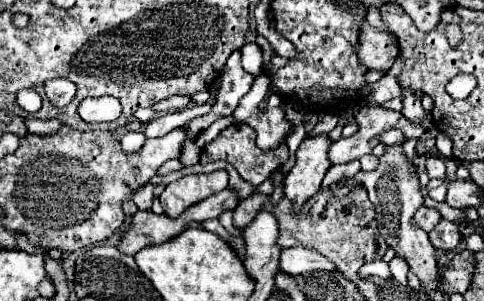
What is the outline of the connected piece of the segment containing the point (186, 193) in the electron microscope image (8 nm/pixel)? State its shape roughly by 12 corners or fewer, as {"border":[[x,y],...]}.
{"border":[[227,171],[187,175],[159,195],[167,217],[227,187]]}

